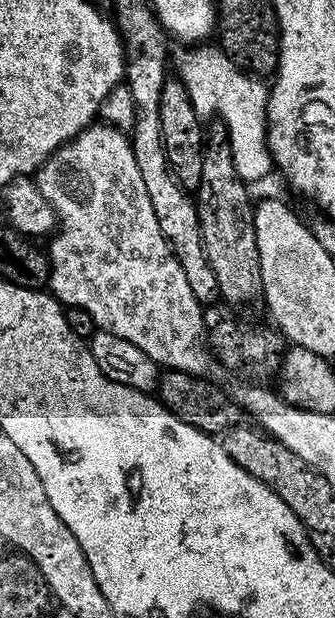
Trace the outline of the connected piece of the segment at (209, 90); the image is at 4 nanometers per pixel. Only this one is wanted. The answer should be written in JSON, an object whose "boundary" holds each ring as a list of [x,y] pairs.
{"boundary":[[[204,43],[193,47],[180,47],[175,55],[173,52],[172,63],[176,65],[178,73],[177,78],[182,82],[185,90],[188,91],[193,109],[198,117],[209,119],[214,115],[218,115],[223,123],[223,128],[227,134],[232,151],[233,167],[237,171],[237,175],[247,183],[253,183],[264,178],[273,170],[273,161],[270,155],[270,149],[266,145],[266,121],[267,121],[267,99],[269,97],[269,88],[267,84],[252,76],[243,73],[241,69],[236,68],[235,64],[228,59],[221,46]]]}

